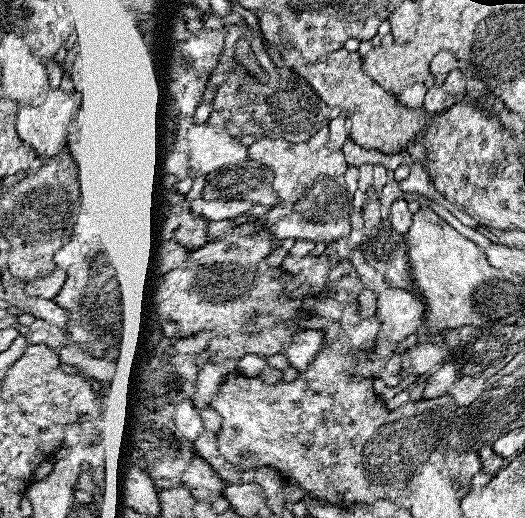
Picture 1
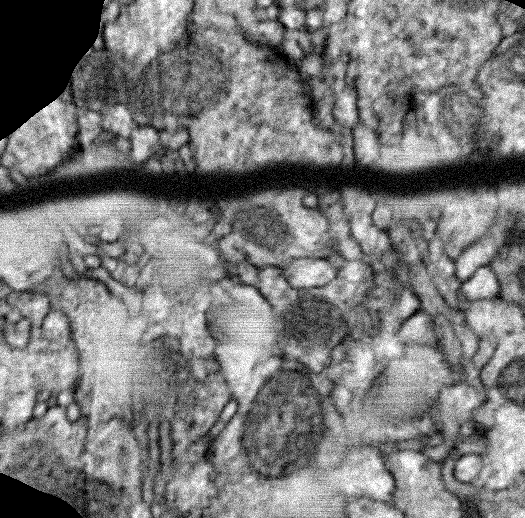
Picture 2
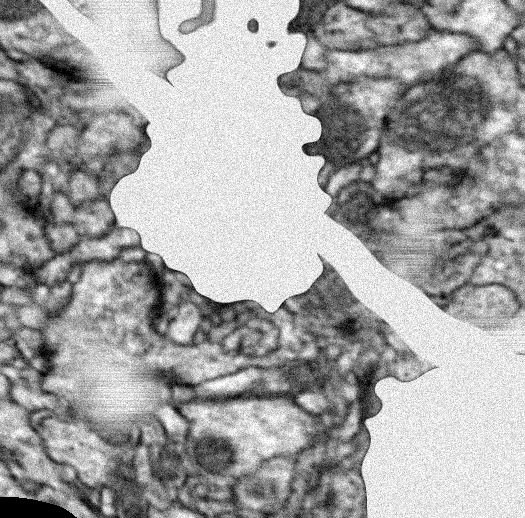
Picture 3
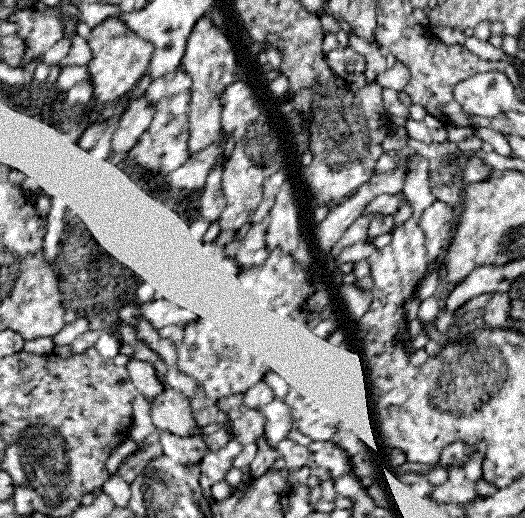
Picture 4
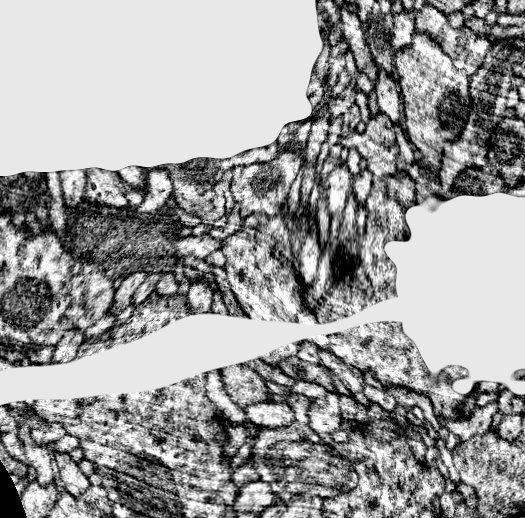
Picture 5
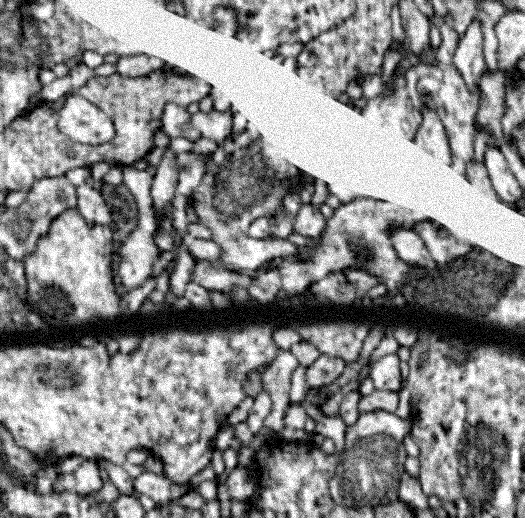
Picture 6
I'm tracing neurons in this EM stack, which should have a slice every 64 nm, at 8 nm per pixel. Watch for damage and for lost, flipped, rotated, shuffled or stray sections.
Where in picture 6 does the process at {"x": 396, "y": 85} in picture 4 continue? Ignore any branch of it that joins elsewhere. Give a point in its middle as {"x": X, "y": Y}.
{"x": 175, "y": 121}

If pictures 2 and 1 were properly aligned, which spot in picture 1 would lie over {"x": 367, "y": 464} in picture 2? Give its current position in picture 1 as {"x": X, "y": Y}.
{"x": 44, "y": 135}

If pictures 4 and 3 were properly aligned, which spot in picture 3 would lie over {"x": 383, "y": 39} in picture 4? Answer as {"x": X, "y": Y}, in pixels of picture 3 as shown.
{"x": 462, "y": 293}

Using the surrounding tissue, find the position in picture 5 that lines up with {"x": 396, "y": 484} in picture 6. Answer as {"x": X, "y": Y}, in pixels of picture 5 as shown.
{"x": 275, "y": 490}

